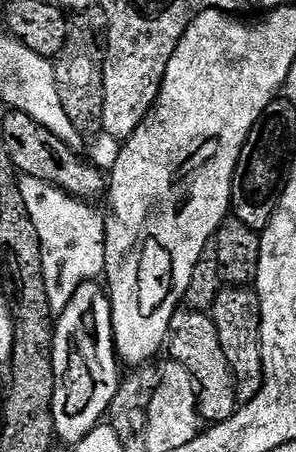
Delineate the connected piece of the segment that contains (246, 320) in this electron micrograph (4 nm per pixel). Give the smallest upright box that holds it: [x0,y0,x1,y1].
[209,285,263,403]

